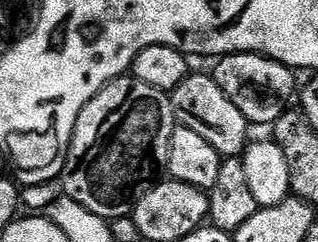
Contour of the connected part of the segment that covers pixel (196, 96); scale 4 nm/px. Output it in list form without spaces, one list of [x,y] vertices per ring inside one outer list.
[[[191,72],[169,94],[170,106],[174,112],[174,120],[178,125],[188,127],[188,131],[196,131],[196,135],[208,139],[212,147],[216,147],[223,159],[228,157],[241,158],[245,154],[248,142],[251,140],[252,126],[244,115],[240,115],[240,107],[220,91],[209,72]]]

